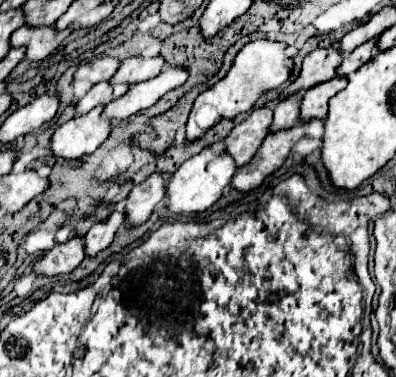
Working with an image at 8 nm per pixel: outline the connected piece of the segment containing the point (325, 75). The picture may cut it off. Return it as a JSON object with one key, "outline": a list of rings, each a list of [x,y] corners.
{"outline":[[[339,41],[333,43],[331,47],[319,47],[319,49],[311,51],[303,59],[299,77],[295,79],[295,83],[289,89],[283,91],[281,97],[287,97],[297,91],[305,91],[305,89],[309,89],[317,83],[323,83],[323,81],[331,81],[337,75],[341,61],[343,61],[343,53],[339,49]]]}

